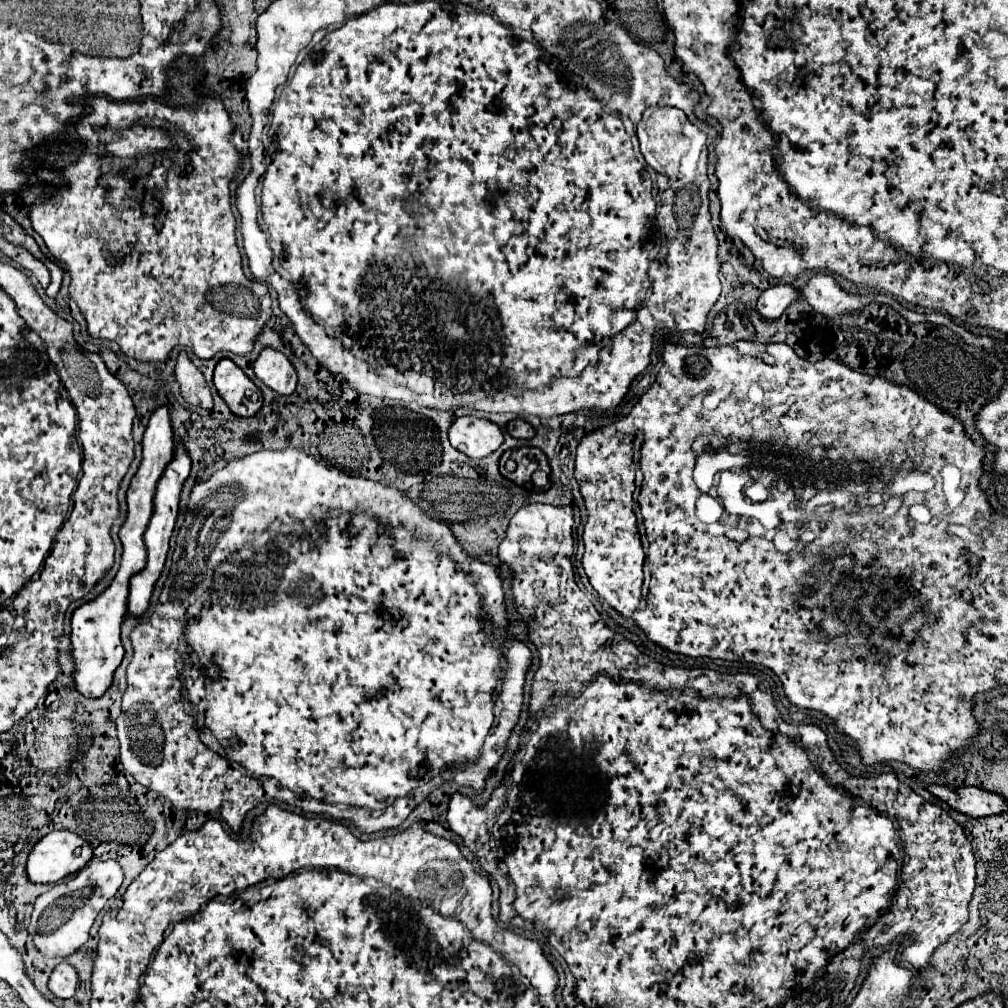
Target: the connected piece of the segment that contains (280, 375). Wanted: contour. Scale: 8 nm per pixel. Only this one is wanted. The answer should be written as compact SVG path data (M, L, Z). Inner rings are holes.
M266 348L260 352L258 360L254 362L254 372L262 384L282 396L288 396L296 390L298 378L294 366L282 352L274 348Z

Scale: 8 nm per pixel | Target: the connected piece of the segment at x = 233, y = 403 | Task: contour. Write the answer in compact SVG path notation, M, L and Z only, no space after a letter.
M224 358L218 362L214 384L220 398L236 416L254 416L262 408L262 392L232 360Z

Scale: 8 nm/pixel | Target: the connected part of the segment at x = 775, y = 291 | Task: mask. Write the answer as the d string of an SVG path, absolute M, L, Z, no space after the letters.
M778 284L760 294L758 312L766 320L776 320L796 300L798 300L798 290L792 284Z

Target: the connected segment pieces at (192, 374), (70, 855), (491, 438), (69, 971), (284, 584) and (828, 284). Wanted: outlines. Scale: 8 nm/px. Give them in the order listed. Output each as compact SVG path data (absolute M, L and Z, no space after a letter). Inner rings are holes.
M180 352L178 364L176 364L176 380L180 384L180 392L184 400L192 406L200 406L206 410L212 410L212 394L210 388L202 376L202 372L190 362L186 352Z
M68 830L50 832L32 850L26 862L28 880L34 884L54 884L64 876L82 870L92 858L92 848Z
M462 416L448 430L450 444L470 458L484 458L504 442L502 428L486 418Z
M68 962L58 964L48 980L48 988L56 998L68 1000L74 996L76 992L76 984L78 984L78 972L74 966L70 966Z
M298 448L260 450L260 452L248 454L248 456L244 456L244 458L234 458L234 460L230 460L222 470L214 472L208 480L200 480L200 482L194 484L194 488L192 488L192 492L190 492L190 498L188 498L186 518L184 518L184 524L182 524L182 528L180 528L180 532L178 532L178 538L176 538L176 550L174 550L174 556L172 556L172 570L170 570L170 576L168 576L168 580L166 580L166 584L164 584L164 588L162 588L162 594L160 594L160 598L158 598L158 604L156 604L154 612L150 614L150 618L148 618L148 620L142 620L142 622L130 632L130 642L132 642L132 648L134 648L134 658L132 658L132 662L128 664L128 670L126 670L128 688L126 688L124 696L122 696L122 714L120 714L118 720L116 720L116 728L118 728L122 764L124 764L126 772L128 772L130 776L134 776L136 782L140 782L142 786L146 786L148 790L154 790L154 792L162 794L162 796L168 798L178 810L216 812L216 814L220 814L220 816L228 822L228 826L230 826L234 832L240 832L240 830L242 830L244 818L246 818L246 814L248 814L252 808L256 808L258 804L262 804L262 802L266 802L266 800L270 800L270 798L276 798L276 794L278 794L278 790L280 790L280 784L282 784L284 788L292 790L294 794L308 796L308 798L316 798L316 812L318 812L318 814L330 814L330 816L336 818L336 820L350 820L350 822L352 822L360 832L364 832L364 834L378 832L378 830L390 830L390 828L400 826L400 824L408 818L408 814L410 814L410 812L412 812L432 790L440 788L440 786L448 780L454 780L454 782L458 782L458 784L462 784L462 786L470 786L470 788L474 788L476 794L480 794L480 792L484 790L486 780L492 776L496 764L500 762L502 754L506 752L506 744L508 744L508 738L510 738L512 728L518 724L518 718L520 718L520 712L522 712L522 694L524 694L526 670L528 670L528 666L530 666L530 662L532 662L532 652L530 652L530 648L528 648L524 642L520 642L520 640L516 640L516 638L510 638L510 640L506 640L504 643L498 641L494 637L490 638L490 634L492 634L492 617L494 617L494 622L498 624L498 628L508 628L508 624L510 624L508 614L506 614L506 596L504 596L504 590L502 590L502 580L497 574L497 568L495 567L494 569L493 566L479 559L473 559L473 557L468 555L468 552L458 544L456 536L452 534L450 526L448 526L444 520L438 520L438 518L428 516L428 514L425 514L409 497L404 493L400 493L401 492L398 492L396 488L384 486L384 484L374 482L374 480L370 480L370 478L364 478L364 476L350 476L350 474L338 472L338 468L320 462L320 460L316 460L314 456L310 456L310 454L306 454L304 450L298 450ZM202 580L204 580L202 586L206 588L206 594L202 596L202 598L204 598L204 604L202 604L200 614L190 622L192 616L188 614L188 606L190 606L188 602L194 602L194 598L200 596L202 590L200 590L198 586L200 586ZM184 638L186 638L186 650L184 650L184 670L182 670L184 682L182 682L180 672L176 670L176 662L178 662L178 658L180 658L178 650L184 646ZM502 658L505 658L506 664L504 664L502 692L500 692L498 682L500 682L500 670L502 670L502 668L500 668L500 662L502 662ZM498 692L500 692L500 700L502 700L502 704L504 704L504 710L500 712L500 716L498 716L498 720L496 720L496 724L494 724L494 728L492 728L492 722L494 722L494 700L498 698ZM204 728L210 730L210 732L218 738L220 744L218 744L216 738L212 738L210 734L202 734L200 730L204 730ZM246 772L248 772L250 776L254 776L254 778L276 778L280 784L278 784L278 782L240 782L240 778L246 778L246 776L248 776Z
M830 274L812 276L804 288L800 288L806 302L820 314L832 318L844 312L860 310L860 306L870 302L870 296L846 292Z

